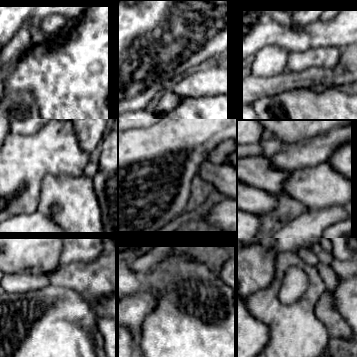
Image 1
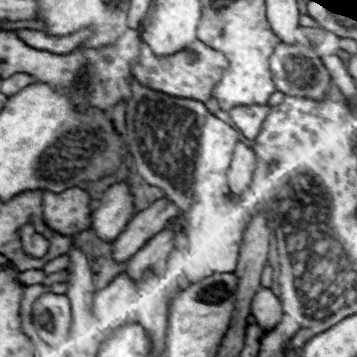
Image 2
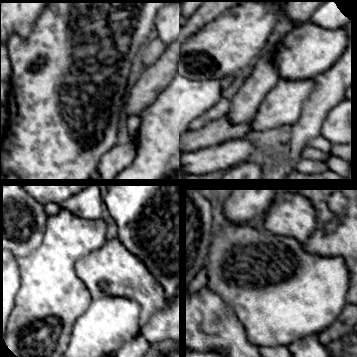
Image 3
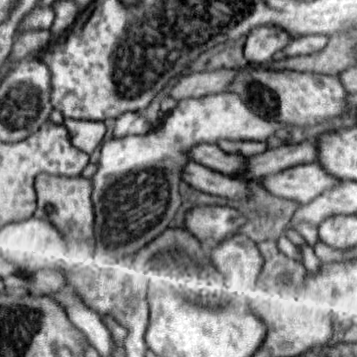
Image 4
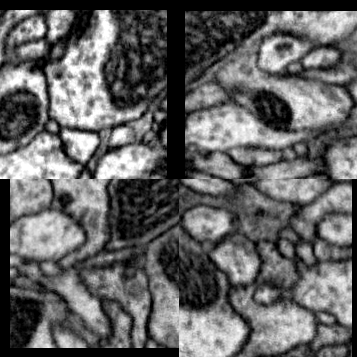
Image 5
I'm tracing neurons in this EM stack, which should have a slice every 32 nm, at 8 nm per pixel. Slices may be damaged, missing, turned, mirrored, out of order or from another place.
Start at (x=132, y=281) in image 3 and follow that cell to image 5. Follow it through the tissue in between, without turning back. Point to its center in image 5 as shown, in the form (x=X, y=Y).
(x=83, y=194)

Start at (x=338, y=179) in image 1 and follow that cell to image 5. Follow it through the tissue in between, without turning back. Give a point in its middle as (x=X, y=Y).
(x=301, y=185)

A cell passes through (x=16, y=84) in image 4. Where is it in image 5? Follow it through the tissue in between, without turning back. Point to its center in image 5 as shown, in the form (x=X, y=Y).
(x=18, y=111)

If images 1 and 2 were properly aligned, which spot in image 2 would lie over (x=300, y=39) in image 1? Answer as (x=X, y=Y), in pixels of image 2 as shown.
(x=273, y=343)

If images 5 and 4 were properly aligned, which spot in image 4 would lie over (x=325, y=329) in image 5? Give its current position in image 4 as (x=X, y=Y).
(x=338, y=328)

